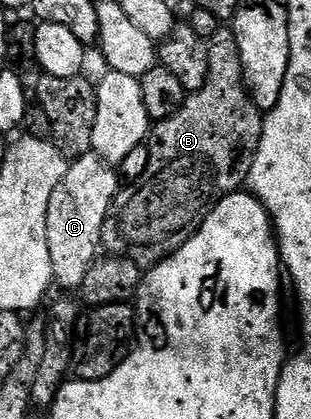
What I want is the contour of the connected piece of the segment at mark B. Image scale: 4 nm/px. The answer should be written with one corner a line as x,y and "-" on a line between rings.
221,27
216,31
216,35
212,35
208,41
208,79
204,83
204,87
202,87
200,91
189,94
184,103
184,107
180,107
180,111
176,111
176,115
172,115
167,121
157,122
157,124
151,128
148,134
148,144
150,146
148,171
144,171
142,177
139,177
137,181
129,182
125,188
115,195
114,202
111,203
108,215
104,219
104,227
102,228
103,246
105,246
111,254
127,257
128,260
136,262
139,267
158,265
164,258
172,256
189,237
198,233
198,228
202,226
206,216
208,216
229,193
239,192
239,190
247,184
250,172
252,171
252,163
256,159
256,151
260,147
263,120
263,114
252,103
250,92
246,90
246,84
242,78
240,47
236,43
234,30
230,27

